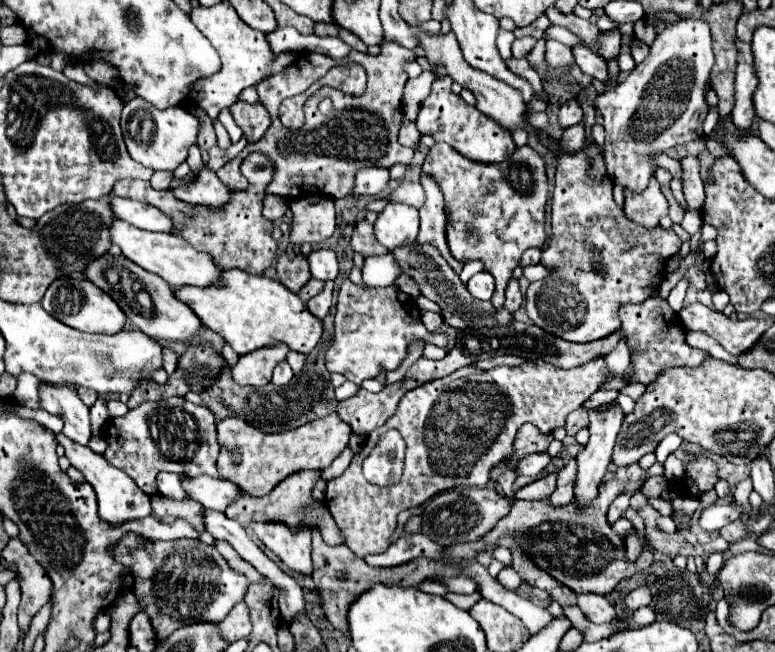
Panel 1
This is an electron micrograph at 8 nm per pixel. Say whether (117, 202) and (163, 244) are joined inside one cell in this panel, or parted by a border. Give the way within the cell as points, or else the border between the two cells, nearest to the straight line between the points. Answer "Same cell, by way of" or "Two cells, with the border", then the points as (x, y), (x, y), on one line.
Two cells, with the border (117, 219), (121, 219), (122, 221), (131, 223), (134, 227), (138, 227), (138, 229), (173, 234)

